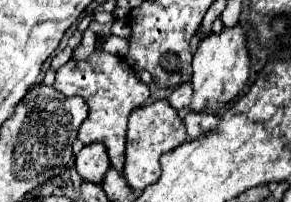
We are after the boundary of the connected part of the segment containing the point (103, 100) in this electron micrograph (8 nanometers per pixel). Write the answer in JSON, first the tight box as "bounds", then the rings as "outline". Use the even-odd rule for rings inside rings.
{"bounds":[55,49,149,173],"outline":[[[95,49],[93,55],[87,61],[69,61],[65,63],[55,77],[57,91],[61,91],[65,97],[79,95],[89,105],[89,117],[79,127],[79,139],[89,145],[93,141],[99,141],[107,147],[111,165],[115,171],[123,173],[125,163],[125,131],[127,131],[127,117],[129,113],[143,105],[149,99],[149,87],[139,81],[133,69],[129,69],[127,61],[119,55],[111,55],[105,51]]]}

